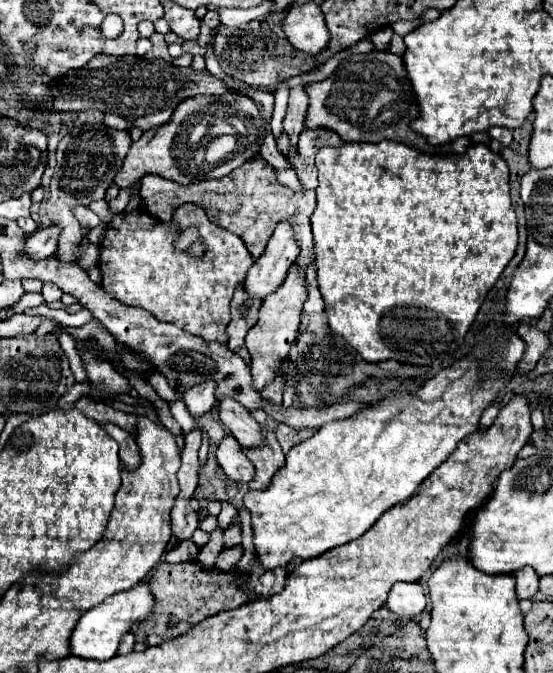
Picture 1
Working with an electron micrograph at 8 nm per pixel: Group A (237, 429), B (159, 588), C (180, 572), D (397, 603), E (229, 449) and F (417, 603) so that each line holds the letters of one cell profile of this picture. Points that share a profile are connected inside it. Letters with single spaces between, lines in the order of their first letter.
A
B C
D F
E

